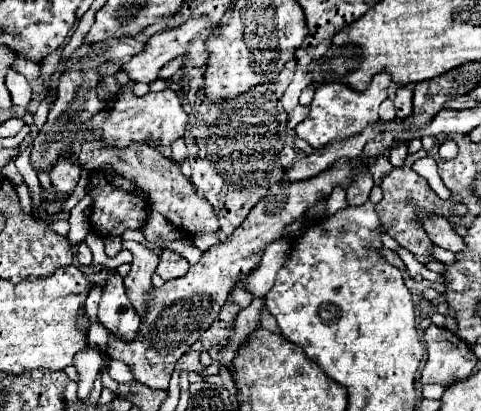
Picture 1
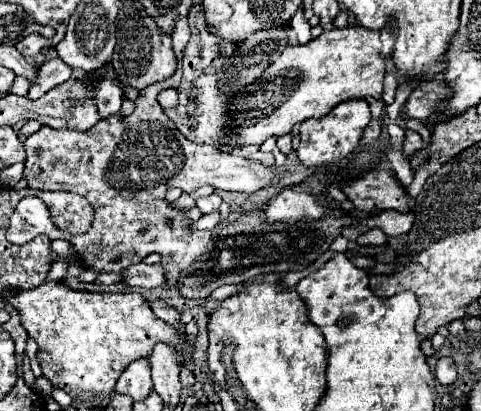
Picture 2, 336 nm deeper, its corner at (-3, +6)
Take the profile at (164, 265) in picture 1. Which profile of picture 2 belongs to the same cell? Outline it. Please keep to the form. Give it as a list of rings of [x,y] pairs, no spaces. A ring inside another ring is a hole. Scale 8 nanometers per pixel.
[[[139,262],[131,264],[131,268],[125,270],[121,282],[131,288],[157,288],[165,282],[165,272],[163,266],[149,266],[145,262]]]

